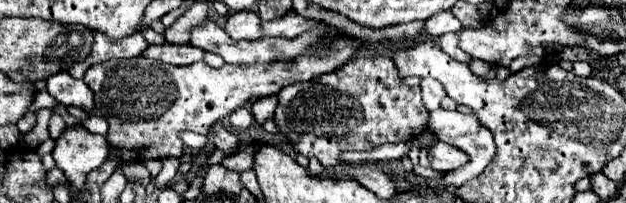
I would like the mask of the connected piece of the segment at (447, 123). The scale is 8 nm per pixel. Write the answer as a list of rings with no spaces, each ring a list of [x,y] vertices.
[[[437,109],[437,111],[431,111],[431,115],[429,115],[429,127],[437,133],[437,139],[439,141],[449,143],[449,145],[455,145],[457,149],[461,149],[461,151],[465,151],[469,155],[469,163],[463,169],[459,169],[459,173],[447,173],[445,175],[445,183],[447,185],[459,187],[463,181],[469,181],[469,179],[477,177],[489,165],[489,161],[495,155],[493,135],[491,135],[491,131],[485,125],[481,125],[477,121],[475,115],[463,115],[459,111],[443,111],[443,109]]]

